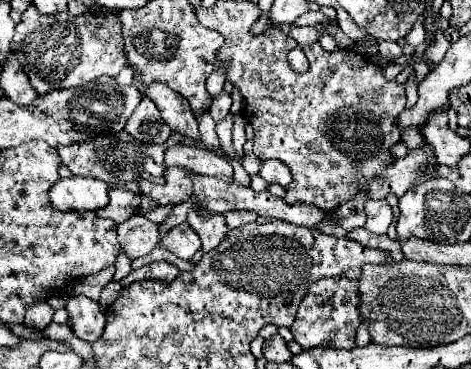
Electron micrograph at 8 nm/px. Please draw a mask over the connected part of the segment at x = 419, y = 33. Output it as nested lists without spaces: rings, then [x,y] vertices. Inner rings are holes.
[[[419,16],[417,19],[417,22],[414,24],[413,29],[411,30],[411,33],[409,33],[405,37],[406,43],[412,45],[413,47],[418,46],[420,43],[422,43],[425,39],[425,30],[422,26],[423,16]]]

